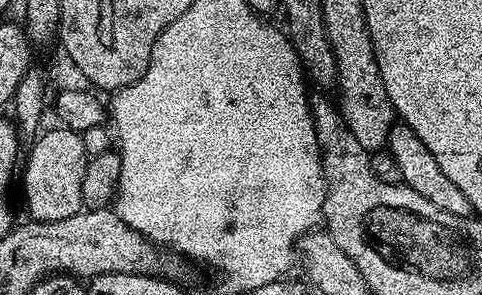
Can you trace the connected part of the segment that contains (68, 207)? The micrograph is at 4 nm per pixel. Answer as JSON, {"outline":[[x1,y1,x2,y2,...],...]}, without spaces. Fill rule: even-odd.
{"outline":[[45,129,30,146,26,154,26,161,22,166,22,174,24,170,24,202,28,205,29,212,32,213,29,215,37,222,66,220,70,216,79,214,84,204,82,200,82,176,86,176,86,164,90,157,86,138,83,133,75,130,59,129,48,131]]}

